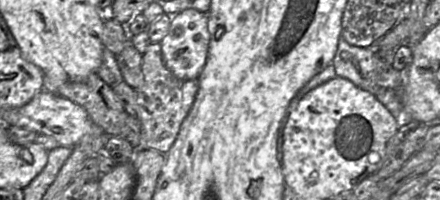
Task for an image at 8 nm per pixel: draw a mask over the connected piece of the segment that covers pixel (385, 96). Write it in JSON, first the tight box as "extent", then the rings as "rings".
{"extent":[288,36,406,117],"rings":[[[340,36],[338,47],[331,64],[326,66],[299,90],[290,102],[288,114],[306,93],[338,76],[348,79],[357,87],[374,95],[389,110],[393,117],[397,117],[401,110],[404,110],[402,91],[405,85],[405,73],[406,71],[396,70],[391,64],[391,61],[384,61],[379,54],[376,53],[375,45],[371,45],[371,47],[367,48],[354,46]]]}

